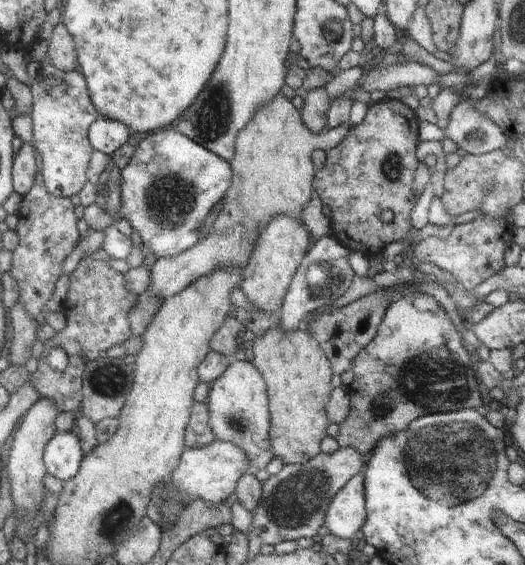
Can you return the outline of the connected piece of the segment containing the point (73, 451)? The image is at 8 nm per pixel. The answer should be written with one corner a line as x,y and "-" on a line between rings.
74,430
54,434
43,452
47,472
62,482
76,476
84,460
80,441

